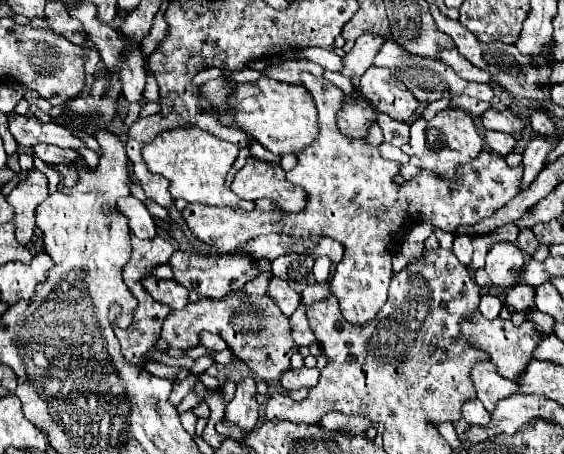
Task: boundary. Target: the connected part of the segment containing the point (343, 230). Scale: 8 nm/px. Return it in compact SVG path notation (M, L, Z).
M302 73L300 83L310 91L318 107L318 135L306 149L296 153L298 163L286 177L308 193L306 209L287 213L270 199L258 199L254 211L192 205L182 211L182 217L200 241L216 245L222 253L232 253L250 239L268 233L338 239L346 251L329 280L330 289L340 301L344 319L352 325L366 325L386 303L392 255L408 225L412 225L414 219L428 221L430 225L454 233L458 227L468 227L490 217L520 193L524 165L510 167L504 157L482 151L476 161L456 167L456 179L444 179L424 169L414 179L398 185L394 181L400 169L398 163L384 159L380 149L370 145L364 137L346 137L336 127L336 115L342 109L344 93L328 79L314 77L312 73Z

